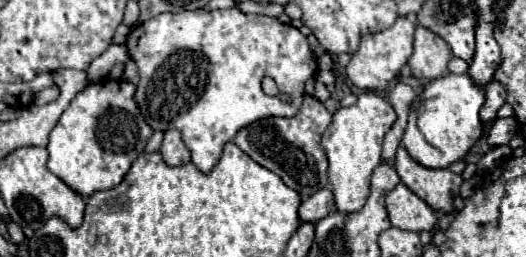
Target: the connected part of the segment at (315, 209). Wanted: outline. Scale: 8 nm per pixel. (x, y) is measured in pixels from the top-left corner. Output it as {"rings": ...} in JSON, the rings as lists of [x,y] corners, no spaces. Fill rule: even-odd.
{"rings":[[[320,189],[300,205],[300,219],[308,223],[316,223],[318,219],[324,219],[326,215],[330,215],[332,211],[336,211],[332,191]]]}

